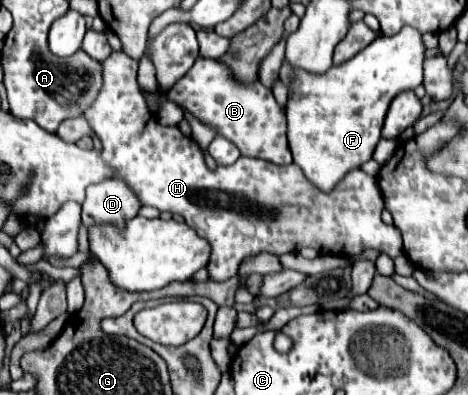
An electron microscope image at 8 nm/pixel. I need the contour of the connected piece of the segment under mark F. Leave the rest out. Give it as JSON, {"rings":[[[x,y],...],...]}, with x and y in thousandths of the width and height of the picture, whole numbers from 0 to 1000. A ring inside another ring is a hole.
{"rings":[[[861,68],[840,94],[806,94],[754,149],[729,165],[712,165],[686,190],[660,185],[652,175],[626,175],[613,251],[613,352],[626,387],[626,413],[643,423],[652,448],[673,473],[682,473],[686,484],[707,484],[737,448],[737,438],[767,428],[780,408],[793,403],[814,352],[818,301],[835,251],[853,230],[887,225],[904,205],[904,139],[908,119],[900,104],[900,84],[882,68]]]}

